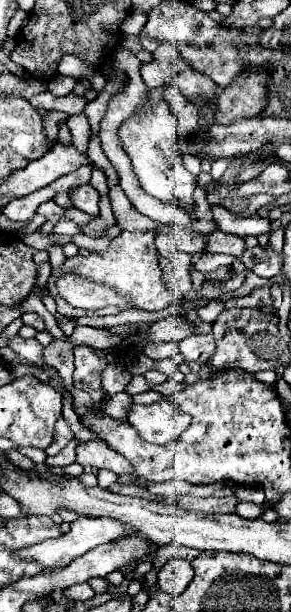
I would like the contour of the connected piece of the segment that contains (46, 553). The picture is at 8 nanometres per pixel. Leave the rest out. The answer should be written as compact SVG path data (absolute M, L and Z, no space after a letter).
M78 517L70 531L64 533L62 537L56 537L56 539L48 539L48 541L42 541L38 545L32 545L28 549L22 549L20 553L16 553L16 557L20 559L28 559L28 561L38 561L42 563L46 569L50 567L62 567L62 565L68 565L74 557L80 557L84 553L88 553L90 549L102 545L102 543L110 543L110 541L116 541L116 539L124 539L128 537L128 529L124 523L120 521L110 521L110 517L102 519L102 517Z

